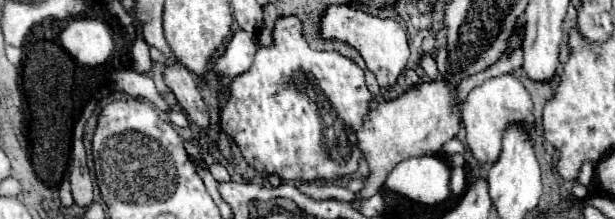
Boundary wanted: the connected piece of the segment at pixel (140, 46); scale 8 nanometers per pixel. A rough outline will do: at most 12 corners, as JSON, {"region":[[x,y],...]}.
{"region":[[140,36],[132,44],[132,70],[150,72],[148,44]]}

